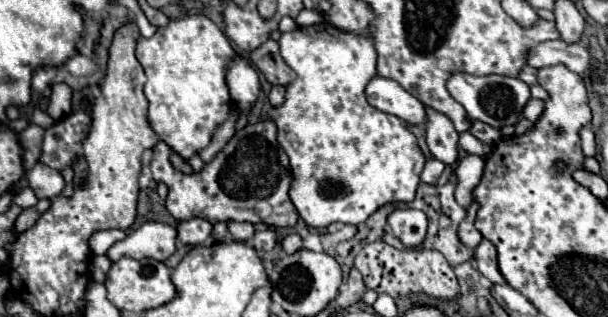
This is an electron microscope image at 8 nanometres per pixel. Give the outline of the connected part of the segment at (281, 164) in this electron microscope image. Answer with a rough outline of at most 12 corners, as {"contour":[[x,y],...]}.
{"contour":[[273,120],[245,124],[201,168],[153,148],[173,218],[297,224]]}

